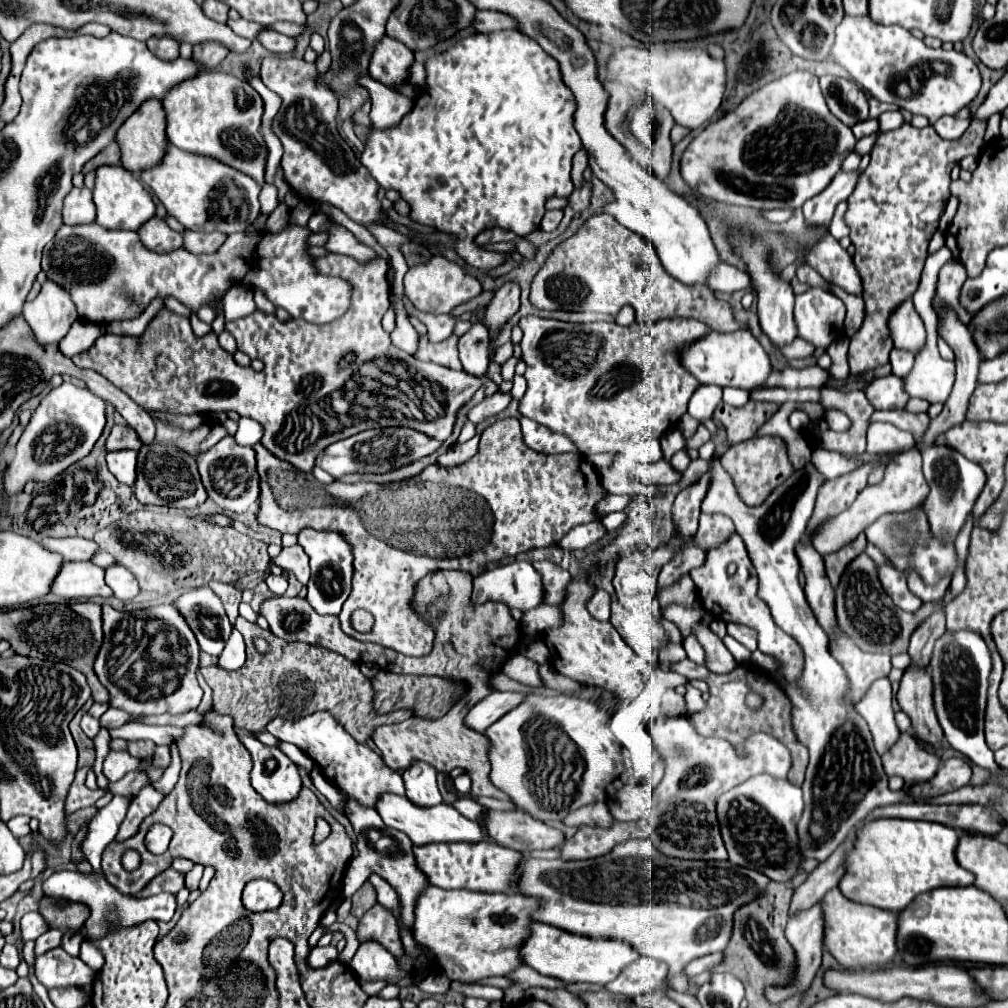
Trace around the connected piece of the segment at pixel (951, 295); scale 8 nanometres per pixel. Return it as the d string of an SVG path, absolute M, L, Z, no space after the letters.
M948 260L940 270L938 286L936 286L938 296L942 296L942 300L946 300L946 304L954 304L954 310L962 316L964 324L970 322L970 314L962 312L962 308L958 308L958 292L960 292L966 278L968 278L966 268L956 260Z

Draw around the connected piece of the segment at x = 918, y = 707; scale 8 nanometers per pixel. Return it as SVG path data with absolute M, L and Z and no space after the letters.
M912 666L904 670L896 698L900 708L910 716L918 738L928 744L936 744L944 738L936 718L932 694L934 694L934 684L926 668Z

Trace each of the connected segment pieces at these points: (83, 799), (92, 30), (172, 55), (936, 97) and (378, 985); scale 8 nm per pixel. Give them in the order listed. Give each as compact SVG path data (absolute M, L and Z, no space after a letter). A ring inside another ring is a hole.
M76 776L72 786L70 786L70 792L68 792L68 798L66 798L66 812L72 814L80 808L86 808L86 806L94 806L98 798L102 798L106 794L104 788L98 788L98 790L88 790L84 786L84 778Z
M86 24L78 30L78 34L90 34L90 36L96 36L96 38L102 38L110 32L110 28L102 26L102 24Z
M166 36L166 38L150 38L146 42L146 46L150 48L150 52L154 52L154 56L158 56L162 60L176 60L180 56L178 42L170 40L170 36Z
M868 14L844 16L836 28L830 58L876 100L894 102L912 114L922 114L930 120L930 124L934 124L938 116L956 114L960 108L968 106L980 90L980 72L972 58L956 50L934 50L920 38L914 38L910 30L878 24ZM936 62L946 64L946 72L938 74L932 68Z
M368 980L368 982L360 982L360 986L362 986L362 990L364 990L366 994L376 996L384 986L388 986L388 982L386 982L386 980Z

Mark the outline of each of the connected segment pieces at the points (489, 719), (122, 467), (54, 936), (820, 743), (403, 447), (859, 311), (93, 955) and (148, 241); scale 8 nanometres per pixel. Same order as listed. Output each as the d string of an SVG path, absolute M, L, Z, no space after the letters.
M494 692L494 694L486 696L484 700L480 700L480 704L476 704L468 712L466 724L476 732L486 732L486 728L490 724L500 720L504 714L508 714L512 708L516 708L522 702L524 702L524 694L518 694L518 692Z
M118 450L118 452L108 452L106 456L110 472L126 486L134 488L136 482L136 462L138 462L138 452L134 450Z
M48 930L48 932L44 932L40 938L36 938L36 954L40 956L40 954L44 954L44 952L56 948L56 946L60 946L62 944L62 936L64 934L60 930Z
M718 458L712 460L712 472L714 472L714 482L710 486L708 498L702 502L702 512L710 512L710 514L720 512L720 514L726 514L726 516L732 518L732 522L736 526L736 532L742 536L742 540L748 548L750 560L756 566L756 572L758 572L758 578L760 578L758 596L770 606L774 622L780 628L784 628L784 632L794 636L800 642L802 650L804 650L806 664L804 664L802 680L798 684L788 684L788 696L794 704L794 708L792 708L794 732L796 732L798 740L802 744L806 744L808 750L810 750L810 764L808 764L808 770L806 770L806 780L802 784L806 808L804 808L802 820L798 822L798 834L800 834L800 840L802 840L802 854L806 858L816 858L816 860L822 862L852 832L852 828L862 820L862 816L866 816L866 812L870 812L870 808L896 804L896 802L912 802L914 800L914 796L908 790L892 792L888 788L888 778L884 778L882 762L880 762L880 756L874 748L868 724L862 720L862 716L858 716L854 712L852 704L844 702L844 694L846 694L846 688L848 688L844 668L828 652L828 636L826 636L824 628L818 624L814 612L810 610L810 604L806 602L804 590L798 582L800 568L798 568L798 558L794 556L794 544L806 534L808 520L814 512L814 502L816 502L818 488L826 482L826 478L818 472L818 468L812 462L806 462L802 468L794 470L788 480L784 480L780 486L776 486L774 492L760 506L750 508L738 498L732 482L730 482L730 476L718 464Z
M376 428L376 430L366 430L356 436L350 436L346 440L340 440L336 444L330 444L322 456L318 456L316 466L326 470L330 476L336 480L344 474L384 474L398 470L402 466L408 466L424 456L434 454L442 446L440 440L434 440L426 436L424 432L412 430L412 428Z
M834 286L834 294L844 302L846 306L846 320L844 320L844 330L848 336L852 336L854 332L858 332L858 328L862 326L864 318L866 318L866 306L864 300L860 296L852 296L848 292L844 292L842 288Z
M82 944L80 958L82 958L82 960L84 960L84 962L90 966L90 968L94 968L94 970L98 972L102 958L100 958L100 952L98 952L94 946L90 946L90 944Z
M154 216L150 222L146 222L140 230L140 240L146 248L162 254L162 252L170 252L174 248L182 248L182 234L172 230L162 218Z

